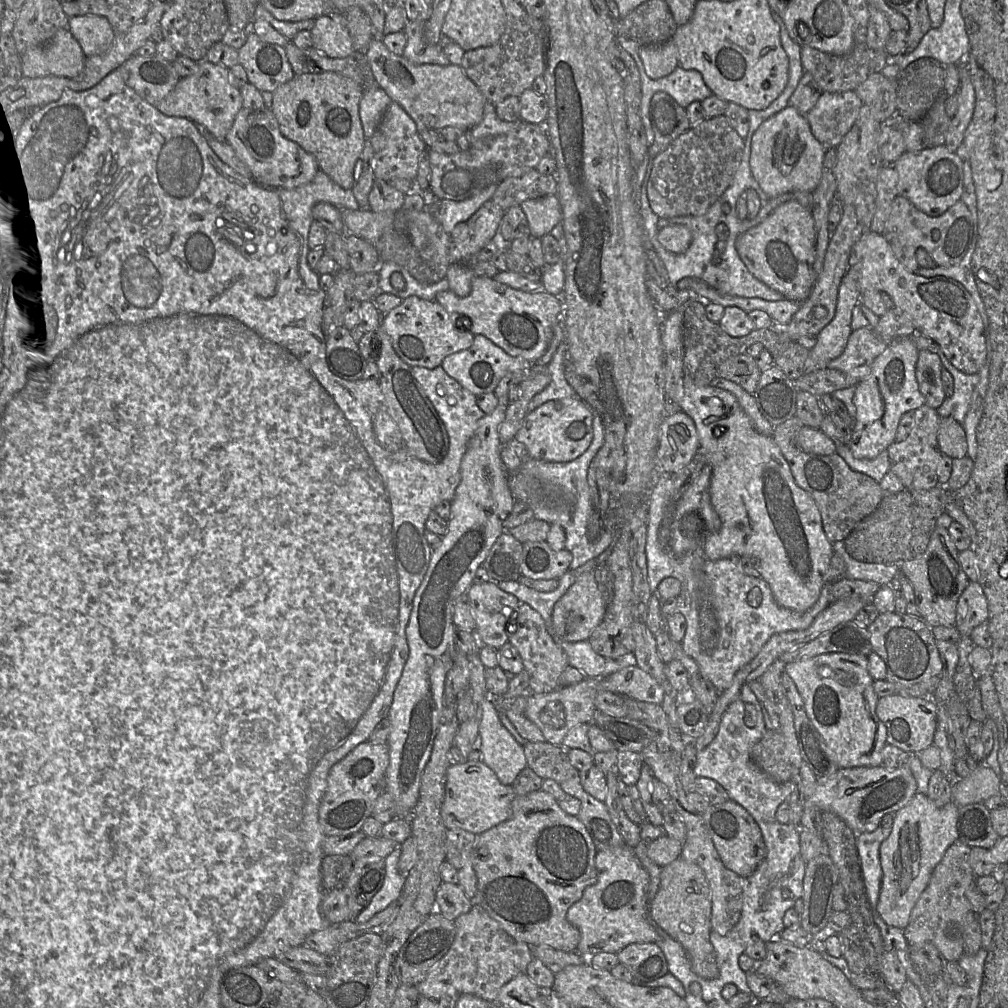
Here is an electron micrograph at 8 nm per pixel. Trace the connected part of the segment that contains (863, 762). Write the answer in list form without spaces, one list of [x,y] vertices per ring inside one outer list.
[[[828,653],[787,663],[784,671],[793,679],[803,698],[809,720],[823,738],[839,768],[876,767],[882,765],[882,749],[887,744],[887,729],[876,714],[879,697],[868,669],[868,656]]]

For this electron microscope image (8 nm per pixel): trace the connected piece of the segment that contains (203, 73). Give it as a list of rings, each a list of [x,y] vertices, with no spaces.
[[[206,59],[198,62],[196,71],[181,78],[174,89],[155,106],[167,116],[185,117],[205,128],[216,139],[226,141],[226,135],[242,108],[240,90],[233,84],[229,68]]]

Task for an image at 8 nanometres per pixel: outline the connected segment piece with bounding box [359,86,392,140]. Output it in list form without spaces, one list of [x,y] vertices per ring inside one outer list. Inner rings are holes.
[[[379,86],[364,91],[359,102],[359,118],[366,139],[373,135],[391,98]]]

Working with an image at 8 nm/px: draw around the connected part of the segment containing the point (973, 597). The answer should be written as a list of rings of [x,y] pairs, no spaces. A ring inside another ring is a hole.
[[[977,581],[970,582],[958,600],[955,627],[961,637],[970,636],[976,626],[987,622],[988,616],[988,600],[982,586]]]

